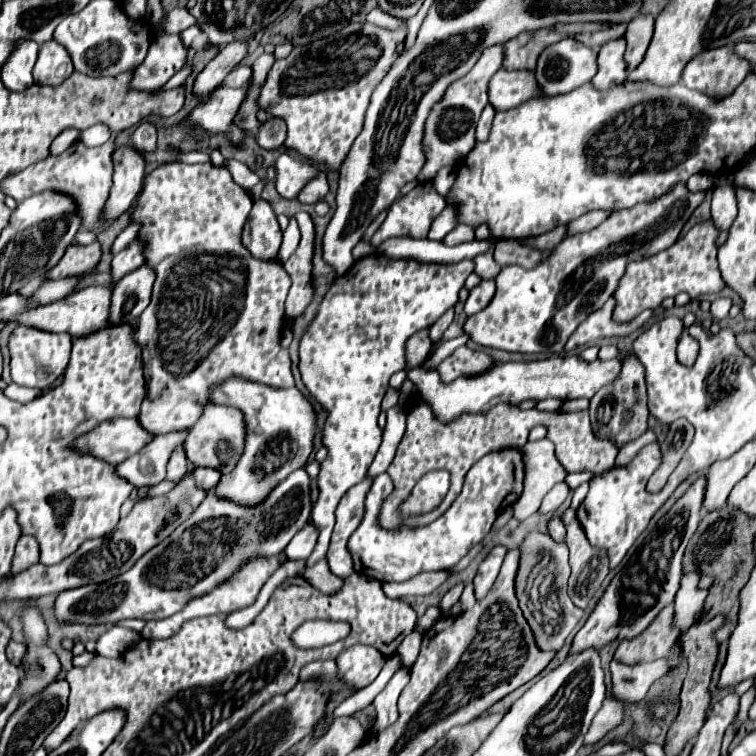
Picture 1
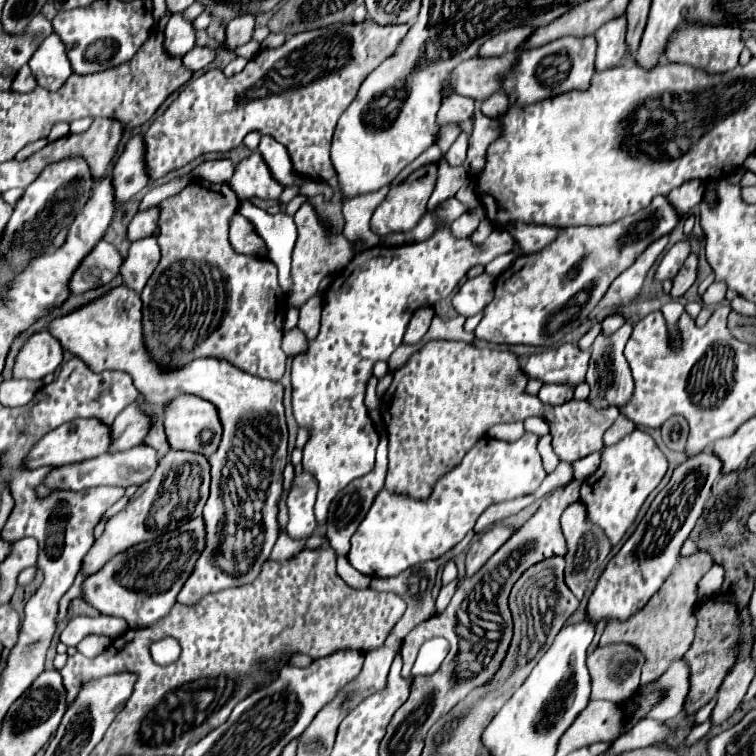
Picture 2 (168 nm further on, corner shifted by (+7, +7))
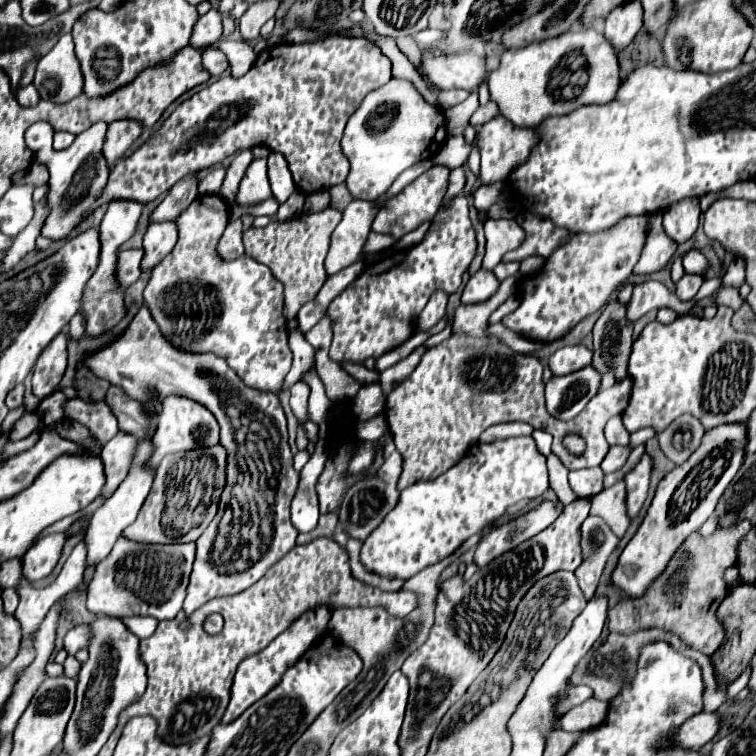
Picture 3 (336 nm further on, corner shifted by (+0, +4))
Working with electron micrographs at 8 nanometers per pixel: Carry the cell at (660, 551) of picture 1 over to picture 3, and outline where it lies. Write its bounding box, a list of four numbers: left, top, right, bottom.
[612,423,746,597]

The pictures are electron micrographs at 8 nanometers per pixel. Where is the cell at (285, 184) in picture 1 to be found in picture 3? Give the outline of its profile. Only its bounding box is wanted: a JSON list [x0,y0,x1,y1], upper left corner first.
[236,159,272,205]

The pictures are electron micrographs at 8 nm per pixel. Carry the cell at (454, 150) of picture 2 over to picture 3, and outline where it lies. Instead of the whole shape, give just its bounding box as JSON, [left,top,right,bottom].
[444,167,466,207]

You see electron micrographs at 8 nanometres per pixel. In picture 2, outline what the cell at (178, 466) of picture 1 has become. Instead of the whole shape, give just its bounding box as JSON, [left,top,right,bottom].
[145,416,171,458]

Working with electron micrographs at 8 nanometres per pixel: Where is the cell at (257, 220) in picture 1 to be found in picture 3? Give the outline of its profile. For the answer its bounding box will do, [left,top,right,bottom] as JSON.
[218,221,244,261]

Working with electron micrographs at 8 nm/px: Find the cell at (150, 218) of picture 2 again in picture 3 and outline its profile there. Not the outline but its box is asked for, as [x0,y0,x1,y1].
[150,173,198,223]

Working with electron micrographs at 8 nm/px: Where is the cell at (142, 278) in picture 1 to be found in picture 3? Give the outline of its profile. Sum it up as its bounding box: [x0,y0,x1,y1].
[142,221,178,271]

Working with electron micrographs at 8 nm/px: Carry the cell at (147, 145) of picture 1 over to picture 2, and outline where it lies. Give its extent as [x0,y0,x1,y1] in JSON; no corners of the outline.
[113,134,149,204]

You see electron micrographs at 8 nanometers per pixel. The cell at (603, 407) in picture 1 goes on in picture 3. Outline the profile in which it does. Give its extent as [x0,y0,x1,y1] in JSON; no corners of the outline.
[592,299,632,379]

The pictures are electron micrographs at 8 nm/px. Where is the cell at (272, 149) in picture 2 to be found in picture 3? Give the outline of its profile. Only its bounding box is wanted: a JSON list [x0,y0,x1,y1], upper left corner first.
[268,153,296,203]

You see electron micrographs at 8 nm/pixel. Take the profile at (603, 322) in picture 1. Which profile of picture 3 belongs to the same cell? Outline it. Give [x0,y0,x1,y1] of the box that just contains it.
[634,211,676,275]

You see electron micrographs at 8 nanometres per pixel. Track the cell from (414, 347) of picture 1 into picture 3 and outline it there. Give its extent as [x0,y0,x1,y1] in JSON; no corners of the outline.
[418,291,448,331]

